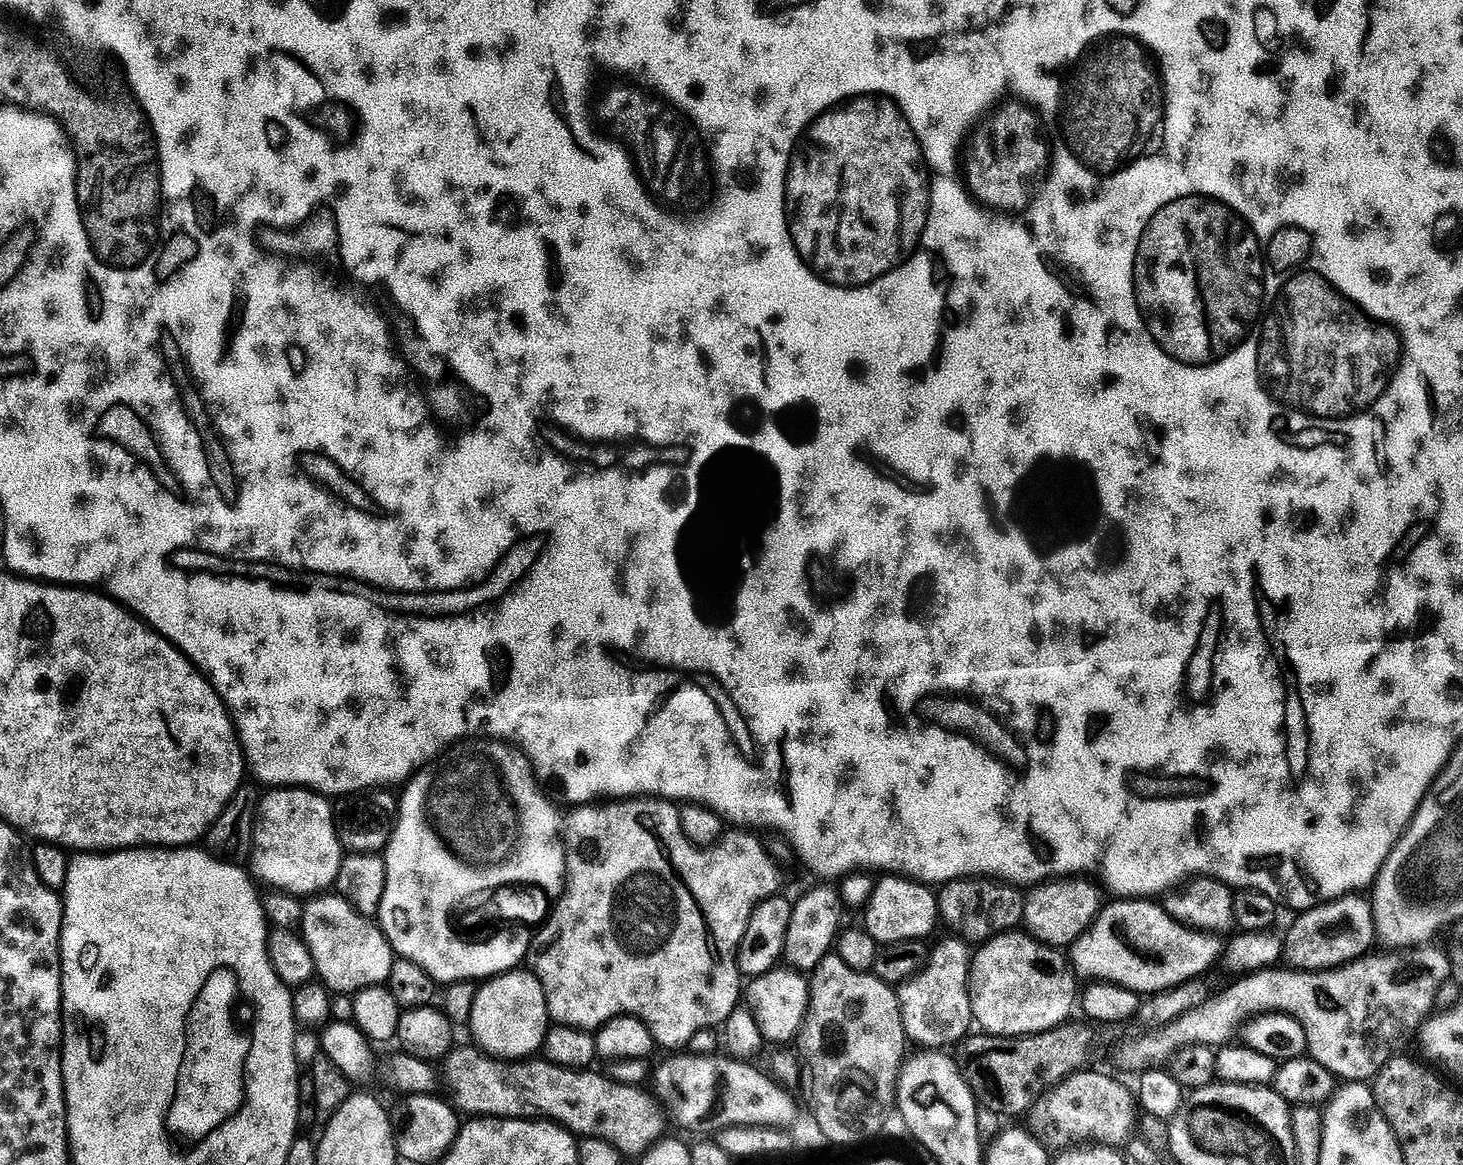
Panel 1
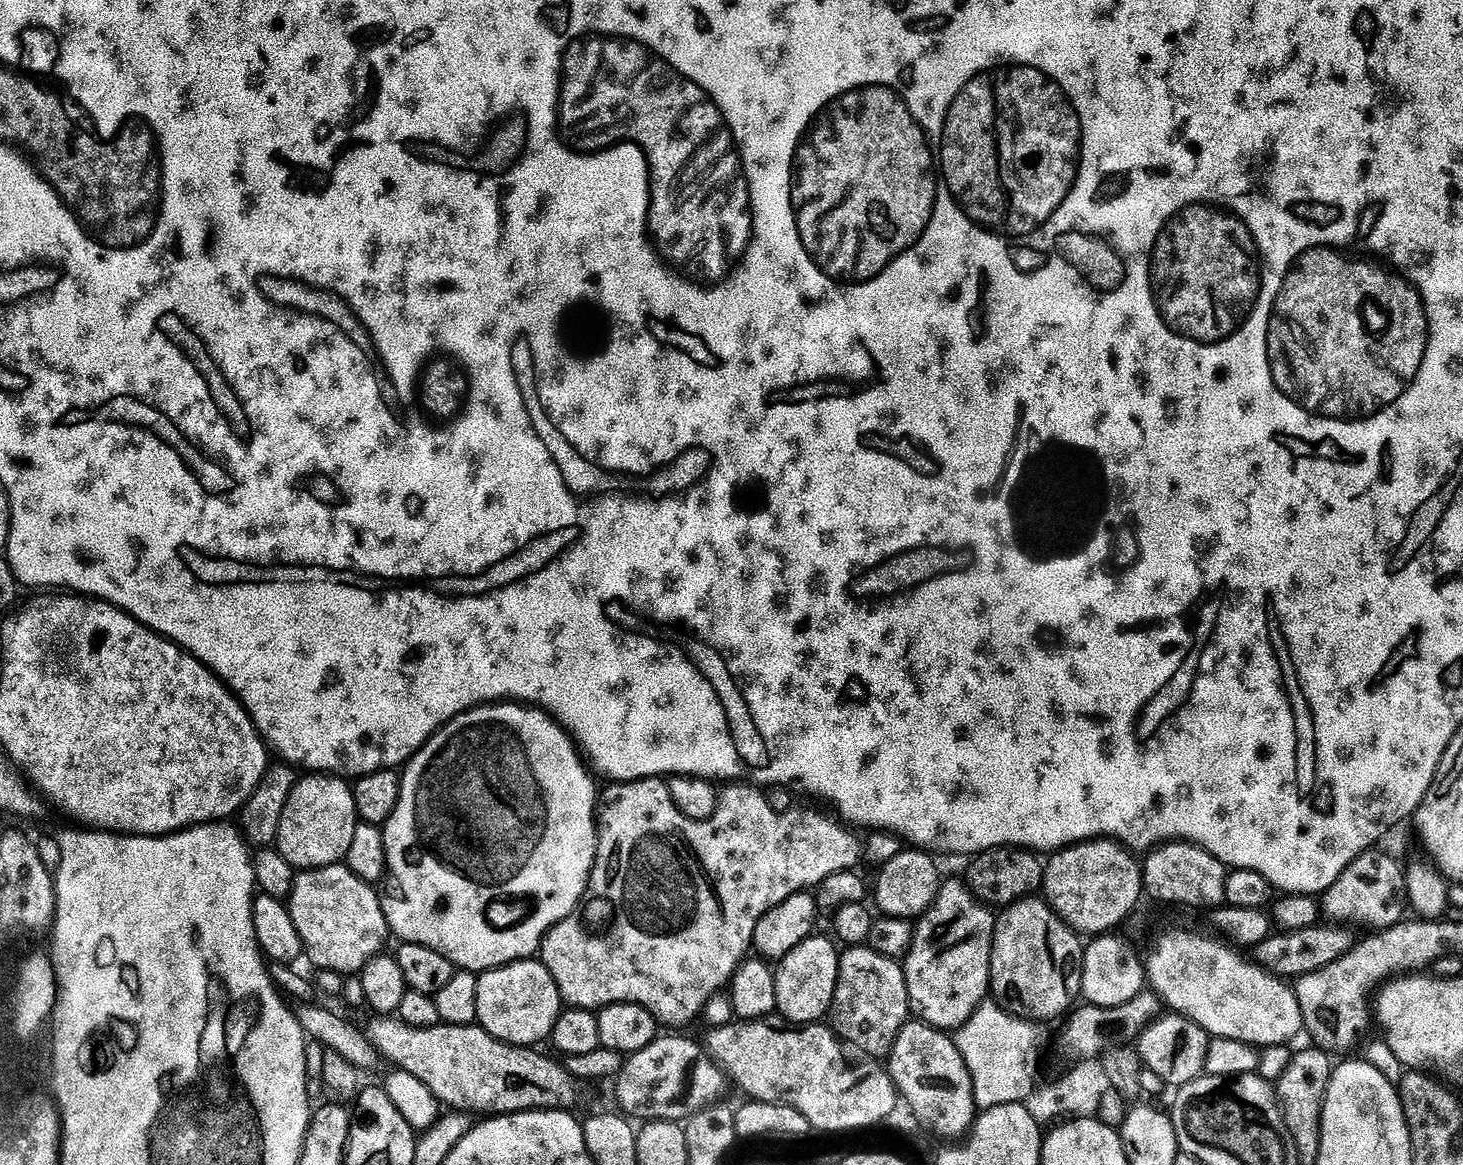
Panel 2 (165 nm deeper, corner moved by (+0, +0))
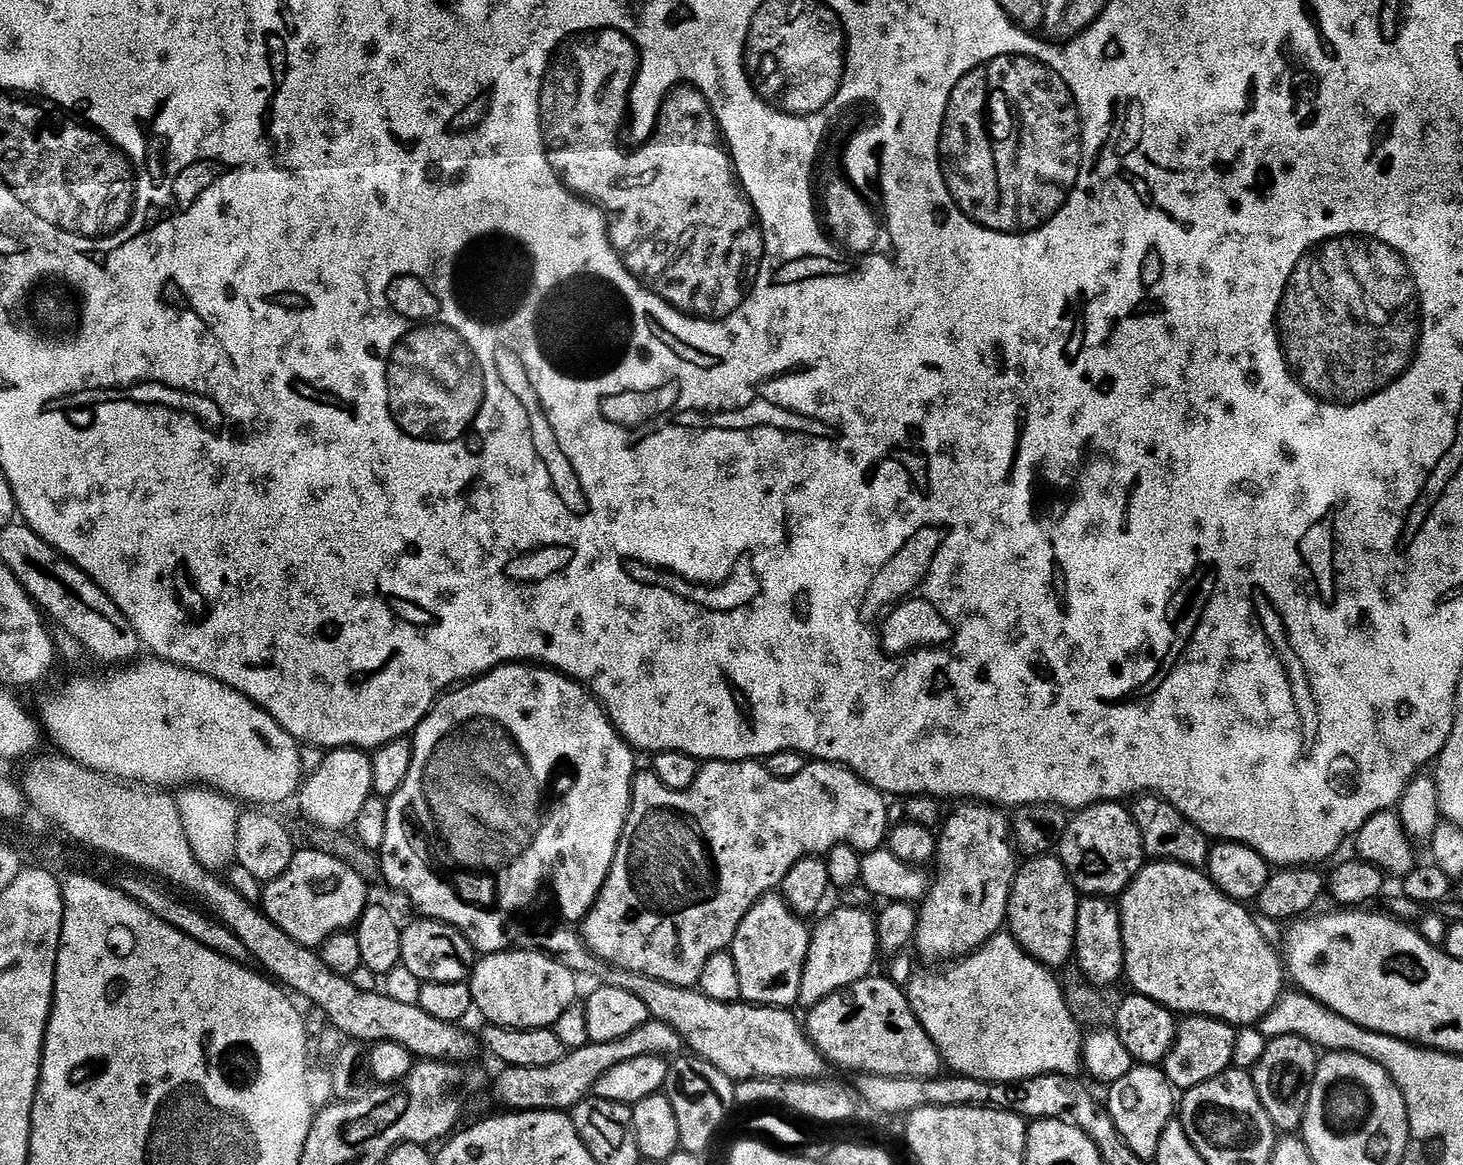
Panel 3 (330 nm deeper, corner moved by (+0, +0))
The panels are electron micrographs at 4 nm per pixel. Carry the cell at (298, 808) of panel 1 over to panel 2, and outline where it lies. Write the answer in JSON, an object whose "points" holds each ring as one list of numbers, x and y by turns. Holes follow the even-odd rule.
{"points":[[308,774,297,779,293,786,282,810,274,847,297,870,339,864,347,857,357,823,352,784,347,779,331,774]]}

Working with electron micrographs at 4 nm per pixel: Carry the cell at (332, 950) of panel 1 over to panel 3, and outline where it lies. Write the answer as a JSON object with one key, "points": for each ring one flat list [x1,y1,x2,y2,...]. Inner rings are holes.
{"points":[[301,847,286,874,264,884,262,910,294,942,313,950,331,936,355,929,370,907,365,873,357,872,347,860,328,852]]}

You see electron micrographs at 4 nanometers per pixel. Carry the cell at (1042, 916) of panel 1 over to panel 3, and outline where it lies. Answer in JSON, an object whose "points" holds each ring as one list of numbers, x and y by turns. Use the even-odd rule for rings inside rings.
{"points":[[1120,802,1092,804,1076,816,1058,836,1058,855,1077,893,1085,897,1119,898,1132,884,1133,876,1146,863,1144,839,1131,811]]}

